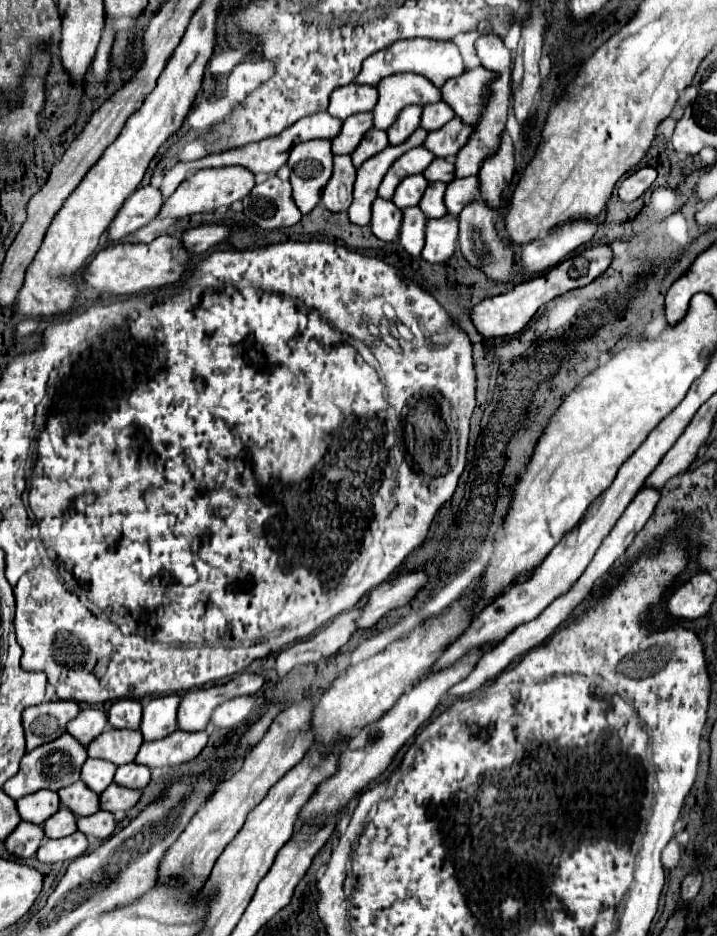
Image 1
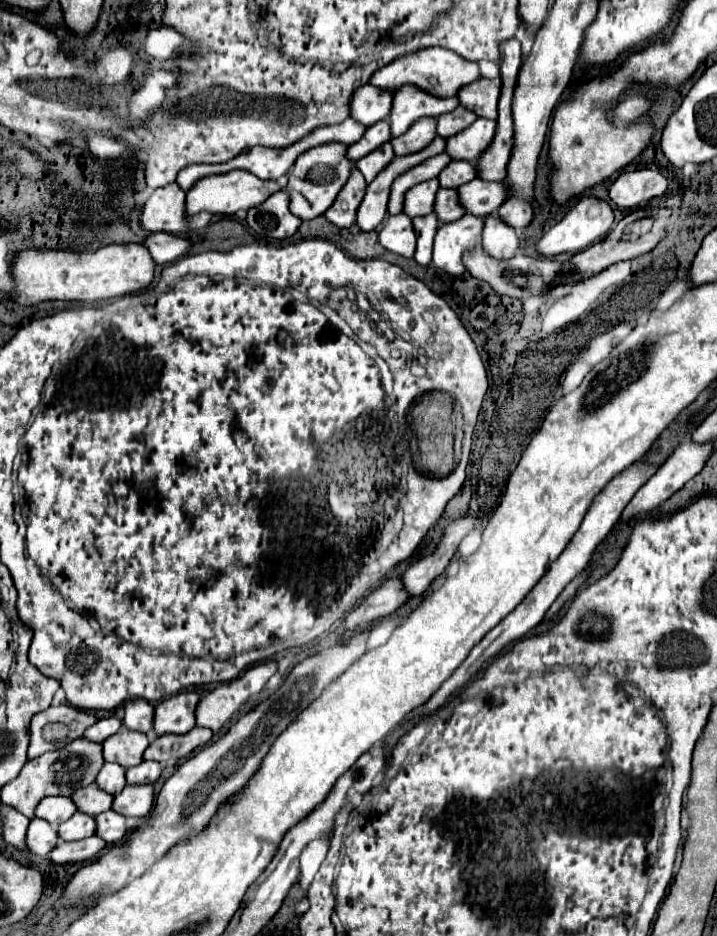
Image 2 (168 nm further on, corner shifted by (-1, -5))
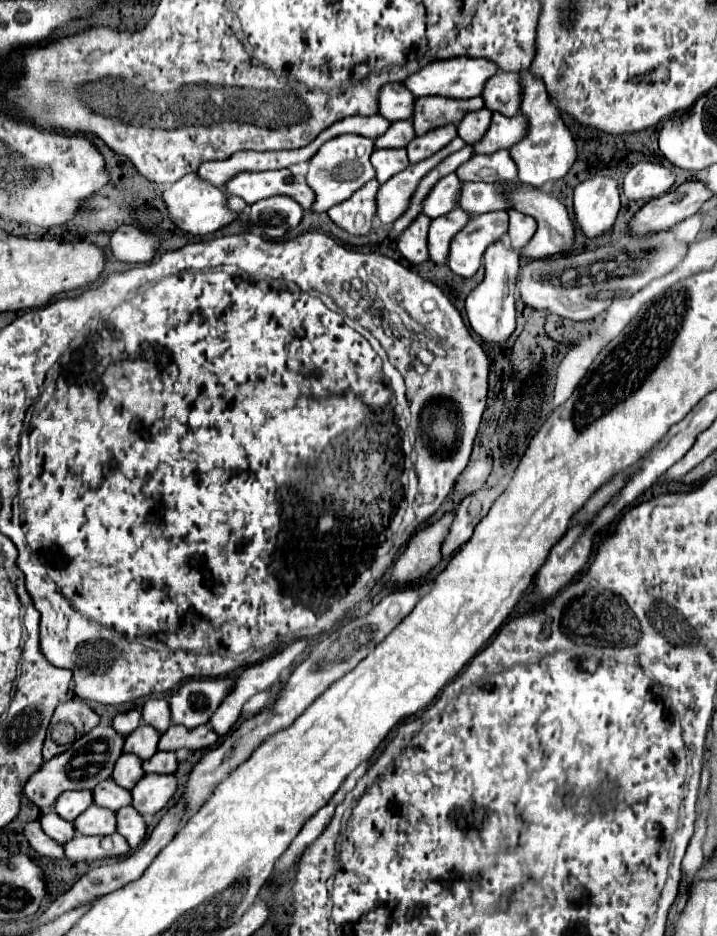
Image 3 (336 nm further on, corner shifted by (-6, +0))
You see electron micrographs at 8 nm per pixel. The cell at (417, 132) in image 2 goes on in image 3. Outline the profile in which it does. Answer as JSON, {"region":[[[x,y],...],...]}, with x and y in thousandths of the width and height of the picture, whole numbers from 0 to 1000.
{"region":[[[619,134],[619,138],[603,138],[603,142],[591,142],[591,146],[577,146],[566,157],[572,174],[583,174],[605,166],[611,159],[625,155],[636,144],[636,134]]]}

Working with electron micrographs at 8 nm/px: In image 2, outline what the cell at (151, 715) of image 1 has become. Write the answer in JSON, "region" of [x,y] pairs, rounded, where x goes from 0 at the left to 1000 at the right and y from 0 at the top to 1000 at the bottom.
{"region":[[[250,739],[216,756],[219,784],[261,784],[272,776],[272,756],[278,752],[275,739]]]}

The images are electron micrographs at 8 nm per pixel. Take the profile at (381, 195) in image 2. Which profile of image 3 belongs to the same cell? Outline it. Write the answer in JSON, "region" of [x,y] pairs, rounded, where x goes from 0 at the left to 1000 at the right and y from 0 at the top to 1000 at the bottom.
{"region":[[[633,146],[619,159],[614,159],[614,163],[605,163],[603,168],[583,172],[580,176],[572,174],[572,178],[563,181],[563,185],[552,185],[552,189],[547,189],[536,198],[530,198],[530,202],[524,206],[524,232],[536,240],[547,240],[569,223],[572,210],[575,210],[583,193],[603,178],[608,178],[619,168],[625,168],[628,163],[633,163],[644,157],[647,157],[647,151],[642,151],[642,146]]]}

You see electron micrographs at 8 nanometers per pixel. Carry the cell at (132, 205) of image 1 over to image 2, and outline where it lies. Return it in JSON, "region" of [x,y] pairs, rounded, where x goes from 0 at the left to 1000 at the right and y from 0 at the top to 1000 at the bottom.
{"region":[[[247,194],[238,199],[219,201],[199,220],[197,239],[208,248],[236,248],[252,250],[266,248],[258,229],[258,205]]]}

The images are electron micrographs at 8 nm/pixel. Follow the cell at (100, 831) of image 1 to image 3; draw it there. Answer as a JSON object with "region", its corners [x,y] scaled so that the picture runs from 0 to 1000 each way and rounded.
{"region":[[[181,860],[162,866],[162,879],[162,888],[179,899],[184,907],[190,907],[204,894],[204,879],[195,873],[195,869]]]}

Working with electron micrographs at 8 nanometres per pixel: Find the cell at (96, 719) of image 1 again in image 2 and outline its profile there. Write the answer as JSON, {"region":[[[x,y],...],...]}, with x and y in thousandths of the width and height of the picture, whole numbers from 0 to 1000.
{"region":[[[163,765],[144,767],[144,769],[138,769],[135,774],[130,774],[127,778],[119,780],[119,788],[124,788],[127,793],[144,793],[152,786],[158,786],[160,782],[166,782],[169,776],[172,776],[172,771]]]}

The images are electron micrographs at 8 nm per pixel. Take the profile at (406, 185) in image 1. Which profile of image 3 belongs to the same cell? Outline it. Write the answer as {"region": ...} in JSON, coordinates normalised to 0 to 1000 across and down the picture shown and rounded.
{"region":[[[628,185],[625,189],[616,189],[605,202],[597,206],[597,210],[589,217],[589,228],[597,230],[600,234],[608,234],[614,230],[622,230],[639,219],[639,208],[642,208],[644,193]]]}

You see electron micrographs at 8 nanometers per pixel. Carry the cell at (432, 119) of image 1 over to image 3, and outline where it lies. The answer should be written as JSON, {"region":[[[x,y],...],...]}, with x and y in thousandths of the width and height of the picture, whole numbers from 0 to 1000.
{"region":[[[667,116],[667,119],[658,119],[653,121],[653,125],[647,125],[647,129],[642,129],[639,134],[639,144],[653,153],[664,153],[681,138],[683,134],[683,125],[686,121],[681,116]]]}

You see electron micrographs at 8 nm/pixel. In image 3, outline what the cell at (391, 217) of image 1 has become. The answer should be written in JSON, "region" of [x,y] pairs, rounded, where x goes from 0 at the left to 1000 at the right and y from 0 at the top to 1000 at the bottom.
{"region":[[[583,230],[572,243],[555,253],[555,266],[558,270],[577,283],[591,281],[597,277],[597,240],[600,240],[600,232],[594,230]]]}

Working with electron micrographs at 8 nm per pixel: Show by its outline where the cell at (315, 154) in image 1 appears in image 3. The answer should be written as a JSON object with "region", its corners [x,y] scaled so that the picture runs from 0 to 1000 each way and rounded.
{"region":[[[474,144],[455,151],[441,166],[432,170],[432,181],[427,185],[430,200],[441,206],[441,215],[435,225],[449,228],[457,225],[463,219],[483,215],[491,206],[497,206],[510,193],[522,189],[522,178],[516,174],[516,166],[522,161],[522,151],[505,144]]]}

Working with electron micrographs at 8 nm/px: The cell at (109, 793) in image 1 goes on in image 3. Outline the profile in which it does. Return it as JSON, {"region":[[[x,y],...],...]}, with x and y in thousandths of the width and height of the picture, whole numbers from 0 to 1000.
{"region":[[[201,828],[184,843],[184,862],[195,871],[215,871],[240,854],[245,845],[243,828]]]}

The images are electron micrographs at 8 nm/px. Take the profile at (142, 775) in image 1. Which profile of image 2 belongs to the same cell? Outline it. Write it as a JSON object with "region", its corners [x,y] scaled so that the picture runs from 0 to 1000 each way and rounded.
{"region":[[[197,814],[188,821],[177,823],[177,835],[180,838],[216,838],[225,829],[225,816],[222,814]]]}

